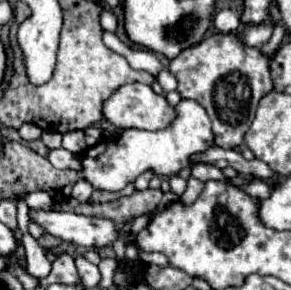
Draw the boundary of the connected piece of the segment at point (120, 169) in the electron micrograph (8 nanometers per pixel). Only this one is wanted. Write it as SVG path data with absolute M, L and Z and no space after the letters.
M181 100L175 112L177 116L167 128L155 132L137 130L137 128L123 130L121 136L109 138L105 142L105 150L103 150L103 142L99 142L97 146L87 148L83 154L77 154L83 162L83 172L81 172L83 178L91 182L93 188L97 190L117 192L125 188L129 182L133 182L145 170L153 170L157 176L169 176L187 168L191 154L213 146L211 122L205 108L193 100Z

